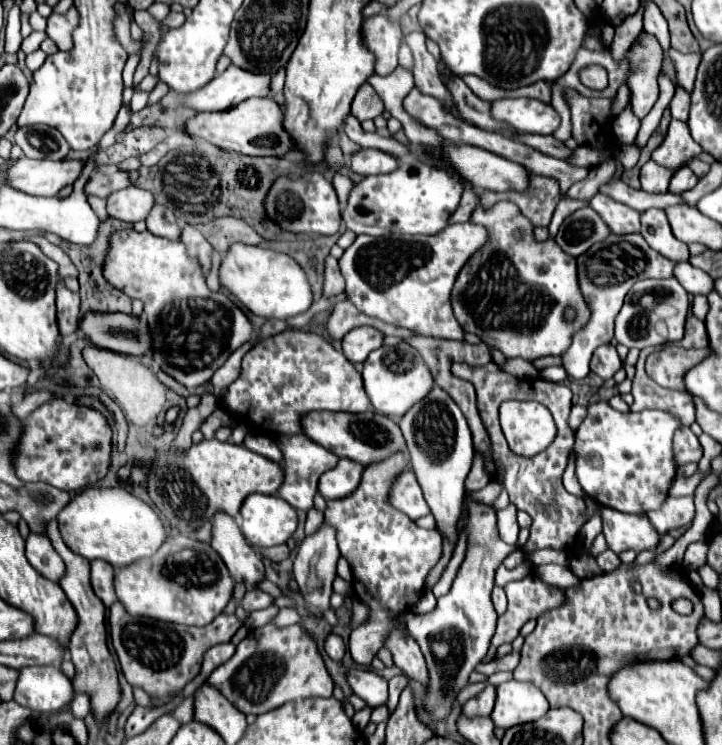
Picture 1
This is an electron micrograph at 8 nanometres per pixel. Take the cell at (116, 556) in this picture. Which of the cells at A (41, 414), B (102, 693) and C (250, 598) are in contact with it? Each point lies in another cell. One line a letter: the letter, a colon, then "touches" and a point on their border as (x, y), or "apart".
A: touches (83, 488)
B: touches (67, 544)
C: apart

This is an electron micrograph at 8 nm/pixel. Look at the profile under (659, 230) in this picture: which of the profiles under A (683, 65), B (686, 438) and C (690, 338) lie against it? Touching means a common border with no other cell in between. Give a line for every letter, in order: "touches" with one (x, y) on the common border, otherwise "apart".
A: apart
B: apart
C: apart

